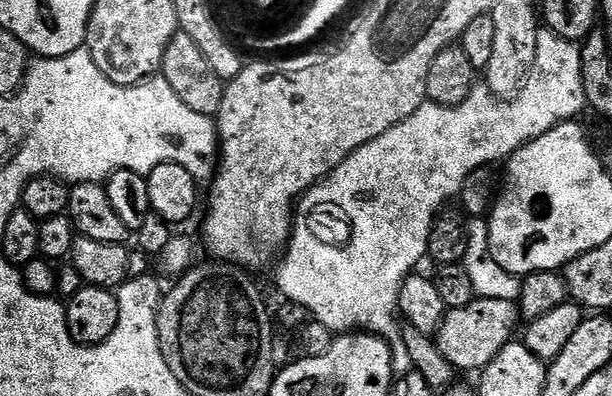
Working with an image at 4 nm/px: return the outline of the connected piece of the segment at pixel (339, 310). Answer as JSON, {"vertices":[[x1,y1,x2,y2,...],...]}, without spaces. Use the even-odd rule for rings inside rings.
{"vertices":[[545,28,539,29,534,67,531,68,529,76,526,77,526,82,522,85,522,89,513,98,499,100,494,97,494,94,485,84,478,84,475,85,474,90,468,96,468,100,464,100,464,104,459,106,441,106,427,100,423,102,420,108,416,108,416,112,412,112,412,116,408,116,408,120,400,120,400,124,388,128,388,132,384,132,384,136,376,136,376,140,368,140,368,144,356,148,356,152,352,152,352,156,348,156,348,160,344,160,344,164,337,166,327,178,317,182,314,187,307,190,298,199,293,213,294,224,290,232,290,241,286,243,284,253,277,263,277,265,279,264,278,286,282,289,283,294,281,297,287,302,300,304,313,321,324,324,324,327,333,332,375,334,380,340,384,340,384,344,388,344,395,375,411,373,414,370,414,366,411,357,408,356,407,345,404,344,404,336,402,335,403,323,400,321,398,313,398,297,406,277,419,269,418,261,421,258,425,259,427,257,428,236,432,232,434,217,437,216,439,210,449,203,446,202,449,198,457,199,461,195,464,180,468,180,468,172,476,172,476,168,481,166,493,167,495,165,494,162,498,162,498,164,505,163,506,159,513,156,525,142,544,136,544,132,548,132,560,122,577,119,579,117,577,114,581,110,585,111,587,109,586,97,584,96,584,80,580,76,581,51,582,47,579,43,570,42,567,38,561,38,558,34,554,34]]}

